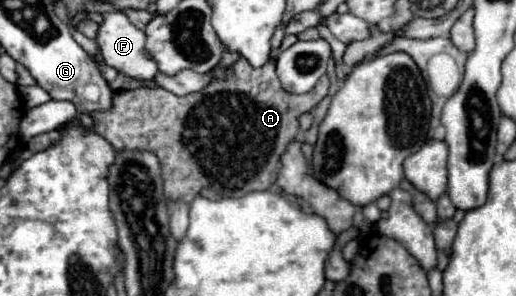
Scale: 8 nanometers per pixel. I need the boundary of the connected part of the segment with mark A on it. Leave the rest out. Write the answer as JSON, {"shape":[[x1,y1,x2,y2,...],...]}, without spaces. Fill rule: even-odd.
{"shape":[[275,56,267,60,265,66,253,68,245,58,239,58,233,66,233,76,227,78,227,68,217,66,209,72,211,82,193,94,175,96,163,88,135,88,127,92,115,92,113,108,107,112,91,114,97,124,91,128,111,142,115,150,149,150,157,154,163,170,163,190,167,202,177,198,187,204,203,190,211,188,221,198,241,198,249,192,267,190,275,182,279,156,285,152,285,146,299,136,299,116,311,112,329,90,329,76,321,78,317,86,307,94,289,94,283,90,275,74]]}

